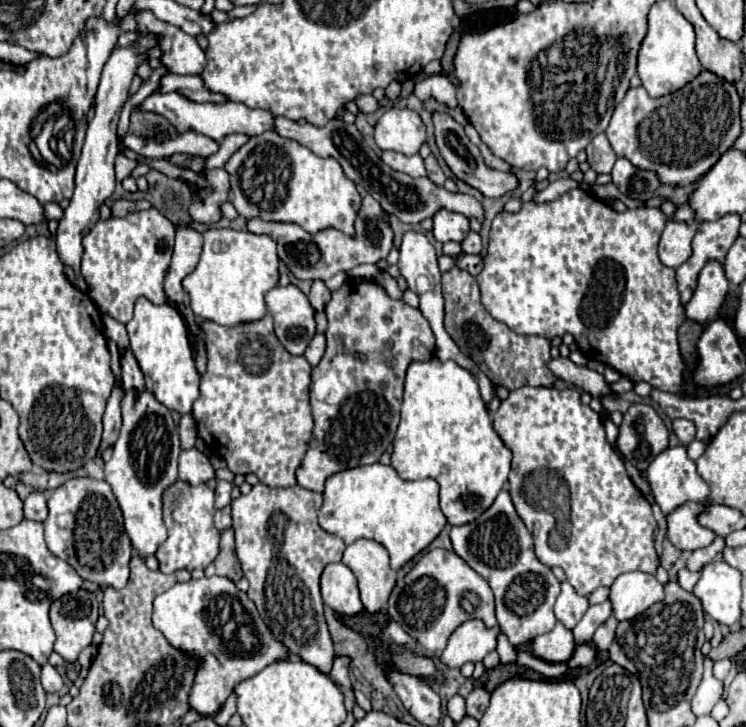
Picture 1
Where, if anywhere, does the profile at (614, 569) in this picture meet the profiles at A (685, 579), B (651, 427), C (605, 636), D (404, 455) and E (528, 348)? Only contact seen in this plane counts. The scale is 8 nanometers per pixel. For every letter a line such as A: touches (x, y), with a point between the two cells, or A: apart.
A: apart
B: touches (617, 450)
C: apart
D: touches (504, 445)
E: touches (533, 386)

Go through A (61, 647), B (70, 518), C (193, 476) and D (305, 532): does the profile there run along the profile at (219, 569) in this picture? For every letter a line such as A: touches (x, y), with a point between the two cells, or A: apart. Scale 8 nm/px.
A: apart
B: apart
C: apart
D: touches (235, 552)

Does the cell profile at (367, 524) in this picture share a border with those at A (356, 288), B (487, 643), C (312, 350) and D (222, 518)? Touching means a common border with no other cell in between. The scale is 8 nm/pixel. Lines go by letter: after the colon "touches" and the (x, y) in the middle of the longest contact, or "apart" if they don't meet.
A: touches (346, 469)
B: apart
C: apart
D: apart

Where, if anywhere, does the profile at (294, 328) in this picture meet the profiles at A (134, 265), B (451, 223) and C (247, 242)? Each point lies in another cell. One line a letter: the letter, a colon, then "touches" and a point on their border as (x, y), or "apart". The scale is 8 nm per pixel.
A: apart
B: apart
C: touches (264, 298)

